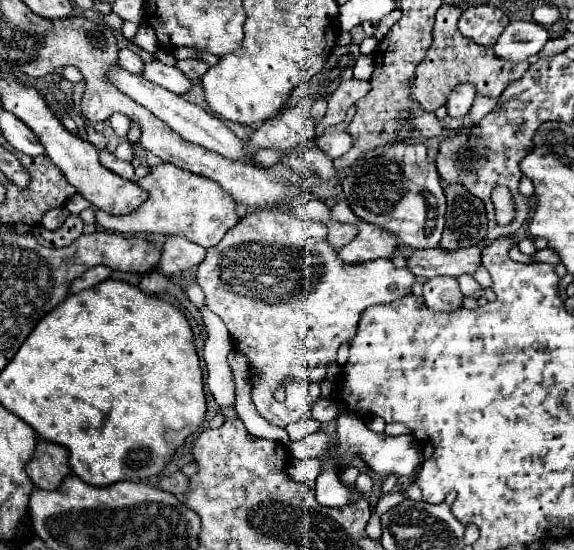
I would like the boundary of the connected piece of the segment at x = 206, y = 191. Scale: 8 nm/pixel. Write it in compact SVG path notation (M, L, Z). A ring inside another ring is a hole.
M161 163L157 167L151 167L151 173L145 175L143 181L139 179L137 183L149 193L149 199L131 215L123 217L95 209L97 225L117 233L183 235L201 247L213 247L237 223L235 203L221 191L221 187L217 187L217 183L179 169L173 163Z

